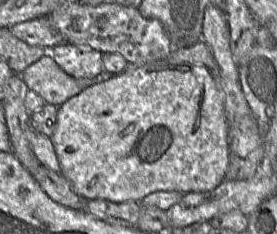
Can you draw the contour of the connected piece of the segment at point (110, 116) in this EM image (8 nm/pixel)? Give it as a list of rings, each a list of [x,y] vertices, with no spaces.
[[[168,60],[127,64],[120,73],[91,85],[58,107],[51,142],[60,173],[84,199],[140,202],[156,191],[207,192],[224,179],[230,148],[223,99],[212,73],[202,65]]]

